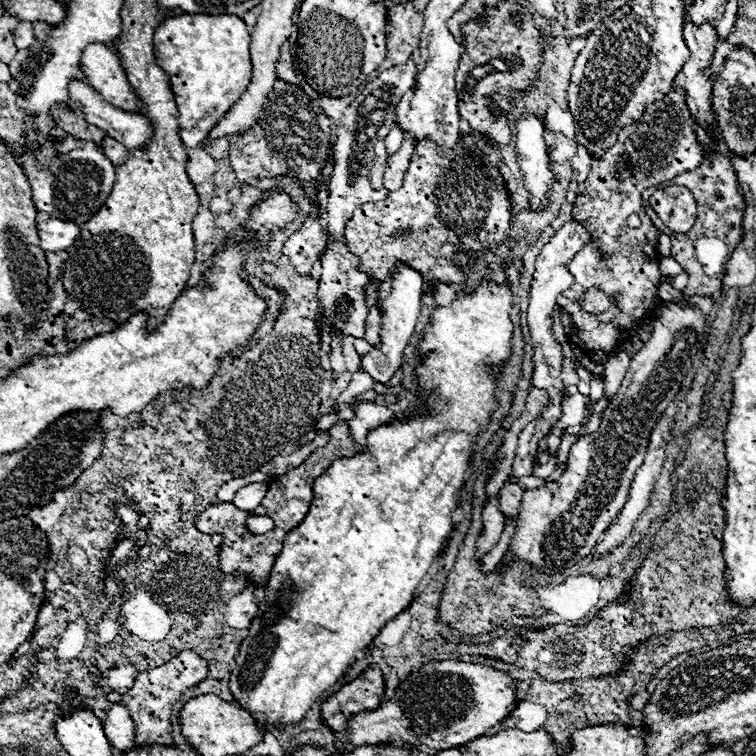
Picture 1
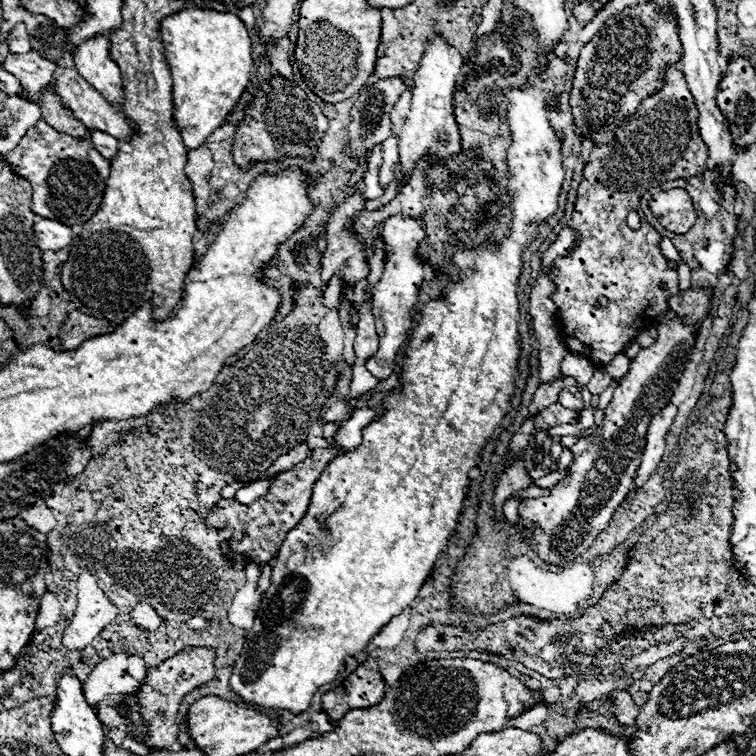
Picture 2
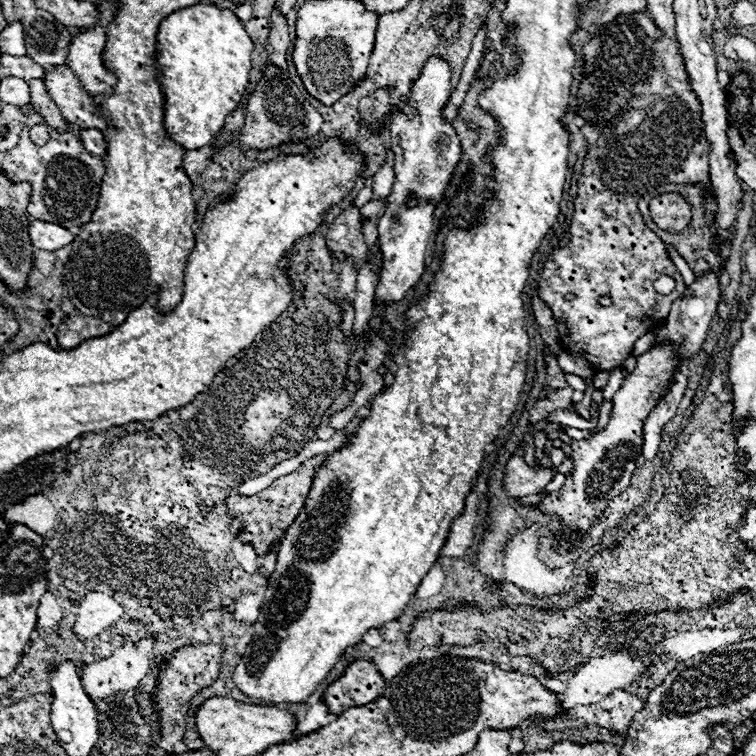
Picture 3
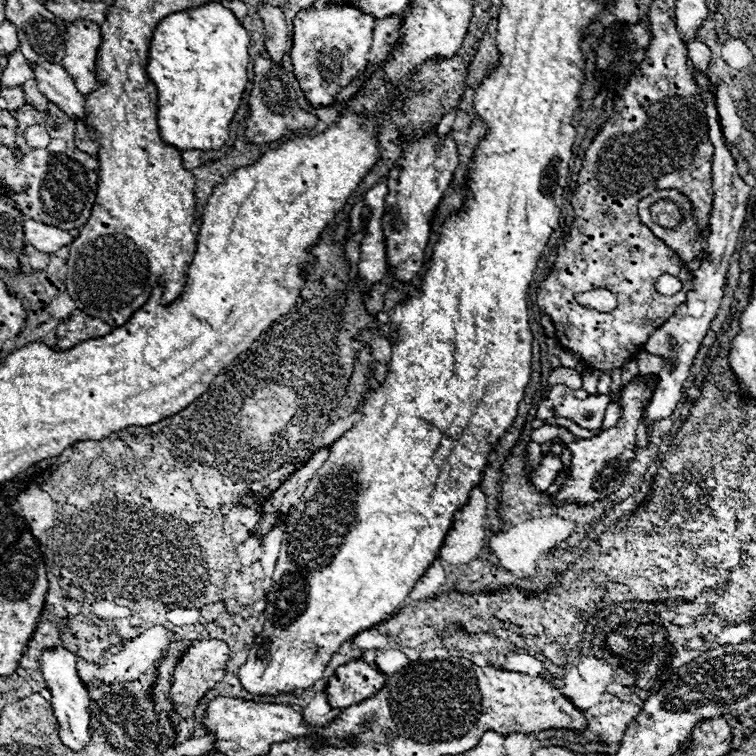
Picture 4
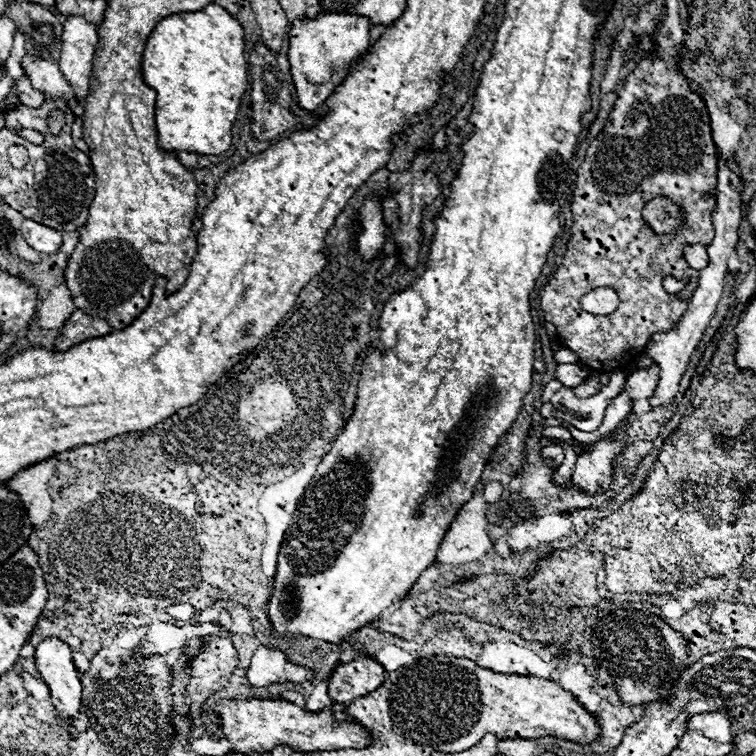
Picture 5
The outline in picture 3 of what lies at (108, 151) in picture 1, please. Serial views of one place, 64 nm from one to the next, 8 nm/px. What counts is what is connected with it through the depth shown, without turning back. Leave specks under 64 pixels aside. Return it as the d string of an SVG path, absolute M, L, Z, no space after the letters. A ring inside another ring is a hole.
M84 128L80 130L80 140L82 144L86 146L86 150L90 150L92 154L96 156L106 156L106 150L108 150L108 144L106 144L106 138L100 130L94 130L94 128Z

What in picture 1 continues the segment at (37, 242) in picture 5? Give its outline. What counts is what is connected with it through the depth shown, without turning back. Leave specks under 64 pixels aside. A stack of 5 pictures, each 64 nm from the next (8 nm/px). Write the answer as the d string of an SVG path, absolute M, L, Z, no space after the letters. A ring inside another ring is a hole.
M50 218L38 224L38 236L40 236L42 250L60 252L74 244L74 240L80 236L80 226L58 218Z

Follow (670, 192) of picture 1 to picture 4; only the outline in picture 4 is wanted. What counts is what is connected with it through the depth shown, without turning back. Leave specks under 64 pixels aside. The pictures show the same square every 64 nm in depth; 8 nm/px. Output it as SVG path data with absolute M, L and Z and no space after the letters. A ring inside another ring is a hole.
M658 200L658 202L654 202L650 206L650 214L652 214L652 220L656 224L660 224L662 228L676 228L684 220L678 204L672 202L672 200Z

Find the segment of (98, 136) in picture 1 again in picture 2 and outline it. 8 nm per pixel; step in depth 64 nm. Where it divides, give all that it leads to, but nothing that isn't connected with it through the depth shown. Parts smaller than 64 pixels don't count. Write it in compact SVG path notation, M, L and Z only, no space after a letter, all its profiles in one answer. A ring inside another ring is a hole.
M42 92L42 116L44 120L56 128L58 132L70 134L70 136L82 136L88 140L88 136L94 132L90 128L84 128L84 124L80 124L80 120L76 120L72 116L72 112L68 112L68 108L62 106L60 98L50 94L50 92Z

